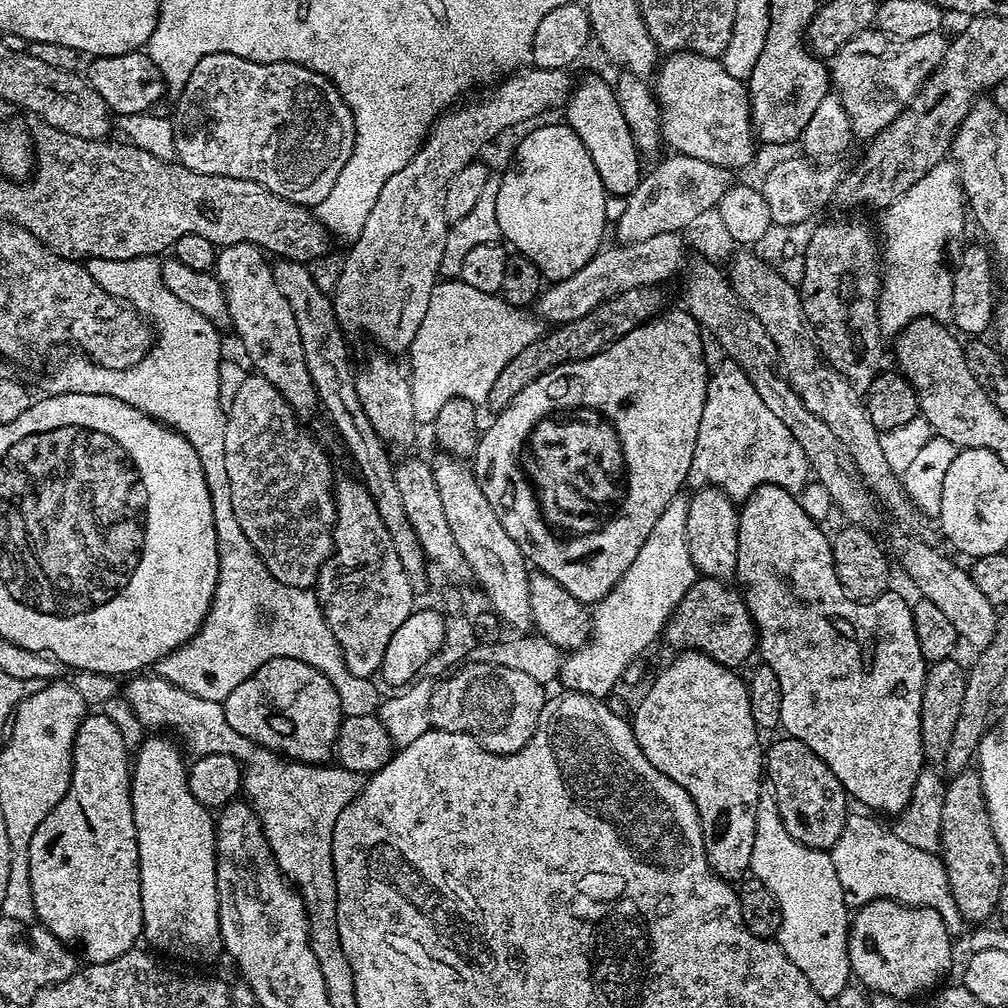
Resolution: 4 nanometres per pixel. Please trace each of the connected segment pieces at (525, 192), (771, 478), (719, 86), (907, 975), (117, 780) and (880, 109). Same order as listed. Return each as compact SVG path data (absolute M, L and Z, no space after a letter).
M560 122L560 124L544 124L541 128L536 128L533 132L528 132L521 138L520 145L516 148L516 157L513 158L512 165L508 168L508 173L503 173L500 176L498 202L496 203L498 206L498 226L500 227L501 237L509 245L512 243L516 247L513 249L519 255L530 258L530 262L534 262L534 266L538 266L540 275L545 281L565 280L570 278L570 274L578 274L578 270L582 270L582 266L586 266L586 262L590 262L590 258L594 258L594 254L600 251L605 243L604 223L608 220L608 203L610 203L610 200L602 186L602 178L598 178L598 170L594 170L594 161L590 158L586 146L582 146L578 134L574 134L574 130L564 122Z
M729 359L722 362L709 377L706 405L685 480L687 487L693 491L718 488L740 502L763 484L778 485L793 494L802 492L811 477L802 446L767 408L739 364Z
M673 52L665 55L659 61L658 67L654 73L654 96L658 101L659 117L660 117L660 131L662 133L662 140L665 145L668 144L673 153L681 156L689 156L690 158L702 158L702 162L714 162L718 166L729 170L737 170L736 168L744 168L752 160L752 155L755 154L757 145L754 143L754 133L752 131L752 115L748 109L748 90L745 81L734 78L733 75L728 74L723 64L719 59L711 56L700 56L697 52Z
M872 900L859 905L850 920L848 957L852 963L852 975L857 981L860 979L872 994L892 996L901 1002L923 997L941 983L939 980L943 978L944 971L951 966L952 940L953 933L949 932L946 922L942 922L934 909L913 908L910 904L900 904L896 900Z
M88 714L78 726L72 747L70 786L62 802L58 802L58 806L42 818L38 830L34 830L28 843L28 853L36 920L61 944L67 944L81 957L84 955L88 964L110 962L137 947L136 939L141 939L144 919L140 897L140 859L132 809L130 751L110 718L103 714Z
M879 30L850 38L830 60L830 84L850 118L853 137L871 141L916 97L932 71L944 60L946 40L940 32L922 38L896 40Z

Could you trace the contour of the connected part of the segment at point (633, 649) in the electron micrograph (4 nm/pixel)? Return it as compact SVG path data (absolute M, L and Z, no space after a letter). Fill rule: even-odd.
M681 494L675 496L670 502L670 506L666 506L666 510L662 510L662 518L658 518L658 522L654 525L654 530L650 530L650 538L646 538L646 542L642 542L642 550L638 550L638 558L634 558L634 562L630 562L630 566L626 570L626 574L622 574L620 581L613 586L613 588L604 595L603 600L599 604L595 605L594 611L591 613L592 618L592 634L591 639L583 648L573 651L570 655L567 655L560 665L560 674L558 677L559 683L564 683L563 687L570 692L581 692L587 696L595 696L597 698L608 698L608 695L616 688L616 683L624 676L624 671L651 646L655 640L661 639L662 633L668 620L672 616L672 611L678 606L678 602L682 602L682 598L686 594L686 590L690 590L690 586L698 579L698 573L694 562L690 558L690 550L686 546L686 514L688 513L688 501L687 495Z

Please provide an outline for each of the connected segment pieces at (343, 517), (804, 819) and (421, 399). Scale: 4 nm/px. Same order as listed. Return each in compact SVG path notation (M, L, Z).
M353 478L353 480L337 479L334 484L334 495L336 497L336 525L332 531L332 553L328 556L327 562L322 566L322 570L316 579L315 587L318 589L326 622L342 650L342 658L346 662L350 674L372 678L380 671L382 654L386 654L386 645L390 642L390 638L394 638L394 630L398 630L398 626L402 626L402 622L406 622L406 618L413 615L412 599L414 599L414 593L412 591L412 583L406 574L406 570L402 570L402 558L398 558L398 550L394 550L394 542L390 542L390 530L386 530L386 522L382 522L382 514L378 514L374 498L367 488L364 487L363 483L356 478Z
M783 739L774 741L769 748L767 745L762 760L767 783L768 780L772 783L769 784L770 790L776 799L782 826L786 826L790 838L802 842L802 846L831 850L834 842L842 838L842 830L850 815L850 797L842 782L838 782L834 770L830 770L830 766L826 766L810 746L801 740Z
M441 279L430 294L426 318L422 318L422 326L418 326L418 334L414 334L412 347L406 353L407 359L412 359L410 383L417 421L435 421L448 400L463 397L465 400L475 401L476 396L487 397L498 374L502 374L502 366L506 366L506 362L510 362L514 354L522 354L522 350L526 350L526 346L530 346L530 342L534 342L536 337L541 335L542 328L539 328L528 314L527 311L513 308L499 295L466 286L462 279Z

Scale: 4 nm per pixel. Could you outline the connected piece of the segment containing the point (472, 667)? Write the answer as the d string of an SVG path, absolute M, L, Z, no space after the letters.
M468 662L461 672L449 680L437 683L432 690L432 728L442 732L465 732L484 747L487 752L509 756L526 746L538 726L538 714L546 699L545 685L538 683L522 670L510 670L501 664L478 664Z

